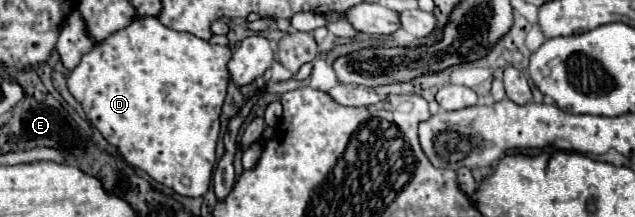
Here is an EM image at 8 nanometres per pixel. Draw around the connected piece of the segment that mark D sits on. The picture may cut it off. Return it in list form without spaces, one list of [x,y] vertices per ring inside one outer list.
[[[139,16],[85,54],[81,64],[69,74],[67,86],[93,126],[131,166],[181,196],[197,198],[207,192],[217,160],[215,146],[221,128],[221,106],[229,84],[229,58],[229,46],[213,46],[193,34],[163,26],[159,18]]]

